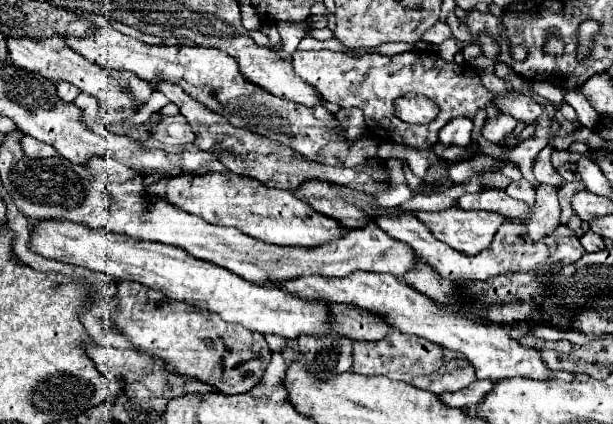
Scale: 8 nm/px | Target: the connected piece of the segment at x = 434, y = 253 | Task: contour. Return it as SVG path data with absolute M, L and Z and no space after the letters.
M380 208L384 214L376 218L376 224L392 238L406 242L417 257L422 258L424 262L432 264L436 268L436 272L440 272L440 276L444 278L452 278L452 280L488 280L500 274L508 274L508 272L534 272L534 274L548 274L548 270L552 270L552 266L566 266L572 264L576 260L580 260L586 252L580 246L578 236L568 228L568 226L558 226L554 230L554 234L548 234L548 238L542 238L540 242L534 242L528 238L528 230L524 230L524 222L508 218L500 228L498 234L494 236L494 242L488 250L476 254L476 256L466 256L460 254L458 250L452 250L450 246L444 246L444 242L436 240L432 236L432 232L426 230L426 226L412 214L394 214L396 208Z

